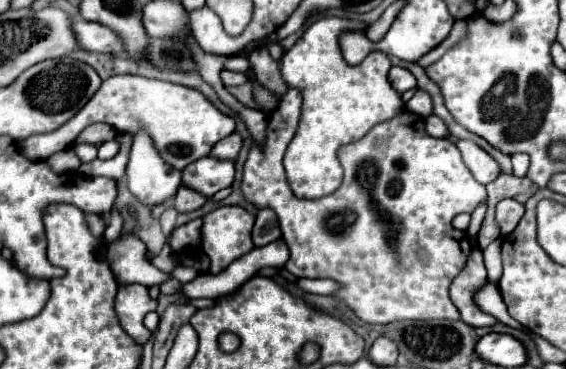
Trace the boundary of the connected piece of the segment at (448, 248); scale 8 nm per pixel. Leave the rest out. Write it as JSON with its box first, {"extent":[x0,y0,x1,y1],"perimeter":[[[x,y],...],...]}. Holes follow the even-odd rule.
{"extent":[241,89,487,323],"perimeter":[[[289,89],[269,115],[265,141],[253,143],[241,179],[243,197],[257,209],[273,209],[279,217],[283,239],[291,251],[285,269],[295,277],[329,277],[337,281],[341,287],[333,295],[335,301],[347,305],[355,317],[365,323],[393,323],[405,319],[457,321],[459,311],[449,299],[449,285],[463,271],[471,253],[471,243],[463,231],[453,229],[451,221],[459,213],[473,213],[487,201],[487,191],[471,177],[455,143],[427,135],[425,121],[411,111],[403,111],[391,121],[375,125],[361,140],[339,149],[338,159],[345,177],[333,195],[313,201],[297,199],[285,181],[281,159],[297,129],[299,111],[301,93]],[[273,119],[281,119],[277,127],[269,125]]]}

